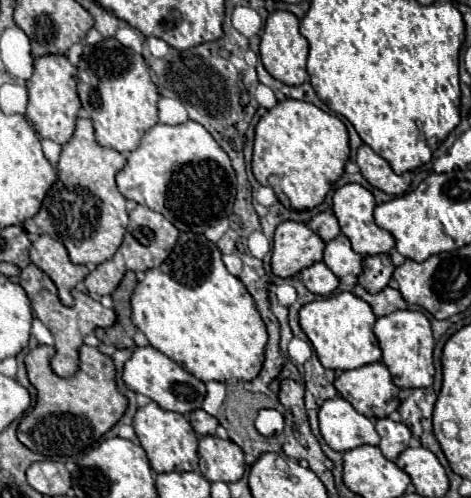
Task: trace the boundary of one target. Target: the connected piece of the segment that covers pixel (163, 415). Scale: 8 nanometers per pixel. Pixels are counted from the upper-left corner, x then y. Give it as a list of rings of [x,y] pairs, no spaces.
[[[149,402],[147,406],[139,408],[133,418],[135,434],[147,452],[151,468],[161,472],[183,472],[183,470],[197,470],[197,436],[189,424],[189,420],[183,414],[169,412],[159,408],[155,402]]]

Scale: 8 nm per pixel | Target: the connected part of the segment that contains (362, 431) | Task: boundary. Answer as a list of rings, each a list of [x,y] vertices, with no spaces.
[[[335,396],[319,408],[319,430],[323,440],[337,452],[347,452],[363,444],[379,444],[379,434],[369,418],[359,414],[345,398]]]

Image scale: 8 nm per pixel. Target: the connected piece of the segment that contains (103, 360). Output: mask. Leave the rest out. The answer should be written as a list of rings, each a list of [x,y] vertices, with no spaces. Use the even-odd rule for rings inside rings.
[[[41,344],[25,356],[27,376],[37,390],[37,402],[35,408],[21,418],[17,438],[31,452],[57,460],[91,450],[93,438],[99,440],[123,416],[127,398],[117,390],[113,360],[97,348],[85,344],[79,348],[79,370],[71,378],[57,376],[49,366],[49,356],[53,356],[53,348]]]

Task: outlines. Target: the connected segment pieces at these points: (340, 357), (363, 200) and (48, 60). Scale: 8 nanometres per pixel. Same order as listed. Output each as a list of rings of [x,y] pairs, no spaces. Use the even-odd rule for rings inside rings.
[[[341,292],[331,298],[321,298],[305,304],[299,310],[301,330],[307,334],[319,362],[329,370],[353,370],[381,360],[381,348],[373,336],[375,314],[371,306],[351,292]]]
[[[345,184],[341,188],[335,190],[333,194],[333,214],[337,216],[339,220],[339,228],[341,228],[341,234],[345,234],[351,242],[351,248],[361,254],[361,256],[375,256],[375,254],[385,254],[389,252],[393,246],[395,246],[395,240],[393,236],[379,228],[373,220],[373,210],[375,210],[375,198],[373,194],[363,188],[361,184]]]
[[[63,54],[39,56],[33,60],[33,66],[35,66],[33,76],[25,82],[29,92],[25,116],[41,134],[41,138],[49,138],[57,144],[65,144],[73,136],[77,112],[81,108],[81,102],[77,98],[77,82],[75,82],[77,70]]]

